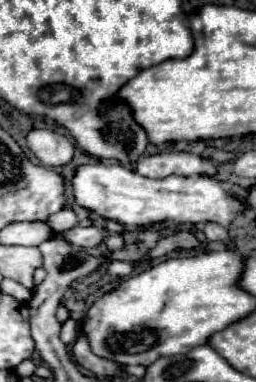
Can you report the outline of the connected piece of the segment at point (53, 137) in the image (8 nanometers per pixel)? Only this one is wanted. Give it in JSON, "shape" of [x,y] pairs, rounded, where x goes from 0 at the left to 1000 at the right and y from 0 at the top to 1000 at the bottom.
{"shape":[[[129,338],[105,353],[105,385],[176,437],[230,437],[277,421],[285,411],[285,374],[270,359],[191,338]]]}

